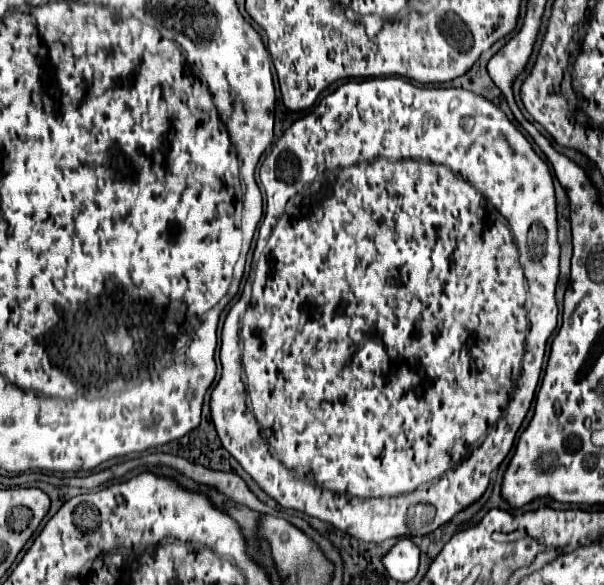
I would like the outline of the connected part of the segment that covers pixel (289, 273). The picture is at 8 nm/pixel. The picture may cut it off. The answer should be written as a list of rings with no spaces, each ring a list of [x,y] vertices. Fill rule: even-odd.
[[[390,77],[390,79],[368,79],[368,81],[348,81],[344,85],[340,85],[334,93],[330,93],[328,97],[324,97],[320,101],[320,105],[316,105],[316,109],[298,119],[294,125],[290,125],[282,137],[272,145],[270,153],[266,155],[262,167],[260,167],[260,181],[264,185],[266,191],[266,215],[264,215],[264,225],[270,227],[270,235],[266,239],[266,247],[256,263],[256,273],[254,273],[254,283],[252,283],[252,301],[248,305],[250,299],[250,287],[246,287],[240,295],[240,299],[232,305],[230,313],[226,315],[224,327],[222,327],[222,349],[220,349],[220,361],[222,361],[222,377],[216,383],[216,387],[212,389],[212,397],[210,397],[210,409],[212,409],[212,421],[216,425],[218,437],[222,441],[222,447],[242,465],[242,469],[262,487],[262,491],[272,497],[280,507],[284,509],[294,509],[294,511],[302,511],[310,517],[316,517],[320,521],[326,521],[330,525],[334,525],[336,529],[360,539],[360,541],[368,541],[368,543],[384,543],[388,539],[402,539],[402,537],[422,537],[428,535],[432,531],[436,531],[438,527],[446,525],[454,515],[458,515],[460,511],[464,511],[466,507],[470,507],[472,503],[476,503],[488,483],[490,483],[490,473],[504,461],[504,457],[508,455],[514,437],[518,433],[518,427],[522,425],[530,403],[534,399],[534,391],[538,385],[538,379],[542,371],[546,345],[550,335],[556,329],[556,317],[558,317],[558,307],[556,307],[555,292],[558,283],[558,275],[560,275],[560,243],[558,243],[558,219],[556,219],[556,195],[554,195],[554,181],[552,181],[552,173],[548,169],[548,165],[538,157],[538,153],[532,149],[532,145],[528,143],[528,139],[516,129],[516,125],[506,117],[506,113],[496,107],[490,99],[476,95],[472,91],[466,89],[442,89],[442,87],[418,87],[412,85],[408,81],[402,81],[398,77]],[[242,367],[244,367],[244,375],[248,379],[248,387],[244,389],[242,383]]]

